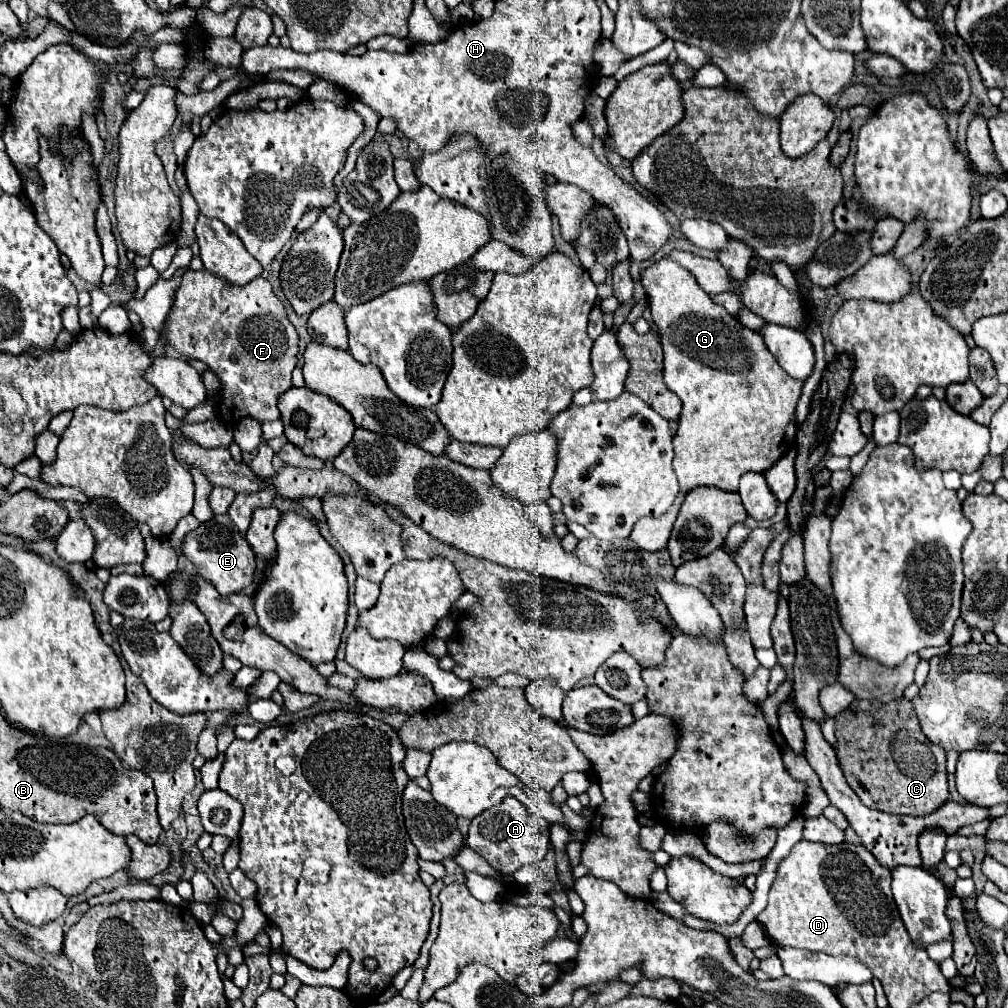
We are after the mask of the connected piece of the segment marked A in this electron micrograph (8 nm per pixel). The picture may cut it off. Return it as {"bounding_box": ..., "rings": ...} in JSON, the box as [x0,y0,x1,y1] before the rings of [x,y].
{"bounding_box":[467,797,549,873],"rings":[[[505,797],[499,805],[485,809],[471,821],[467,845],[485,857],[493,869],[501,873],[515,873],[519,867],[533,865],[547,855],[549,829],[549,821],[527,811],[527,807],[521,805],[515,797]]]}

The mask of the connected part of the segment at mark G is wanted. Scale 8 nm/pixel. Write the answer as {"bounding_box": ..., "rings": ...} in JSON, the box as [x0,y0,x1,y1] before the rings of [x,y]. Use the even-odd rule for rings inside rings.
{"bounding_box":[629,259,803,551],"rings":[[[661,259],[653,267],[645,269],[641,273],[641,283],[649,293],[649,307],[665,351],[665,385],[683,403],[679,429],[673,437],[673,469],[679,479],[679,495],[673,507],[667,509],[661,517],[643,517],[637,521],[629,537],[641,549],[657,551],[667,545],[679,507],[691,489],[699,485],[717,485],[723,491],[739,491],[739,479],[743,473],[765,473],[795,445],[795,405],[801,395],[803,381],[789,377],[777,365],[773,353],[765,349],[763,337],[757,331],[743,327],[733,315],[725,311],[725,307],[713,303],[709,295],[697,285],[693,275],[673,259]]]}

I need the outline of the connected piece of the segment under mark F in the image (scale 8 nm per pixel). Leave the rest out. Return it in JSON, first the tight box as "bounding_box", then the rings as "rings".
{"bounding_box":[161,269,297,423],"rings":[[[187,269],[181,277],[181,285],[175,295],[175,305],[169,313],[167,327],[161,329],[167,343],[175,347],[183,357],[205,361],[223,385],[223,405],[229,421],[241,417],[253,417],[261,423],[279,419],[277,397],[291,387],[291,371],[297,365],[297,331],[287,319],[283,303],[275,297],[267,279],[257,277],[247,285],[231,285],[225,279],[201,269]]]}

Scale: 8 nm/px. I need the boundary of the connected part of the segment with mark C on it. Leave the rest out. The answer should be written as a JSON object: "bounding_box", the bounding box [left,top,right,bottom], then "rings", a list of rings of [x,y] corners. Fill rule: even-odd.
{"bounding_box":[835,697,949,817],"rings":[[[907,697],[889,703],[881,703],[877,699],[853,701],[845,711],[835,715],[835,737],[837,737],[837,757],[845,773],[845,779],[869,809],[877,809],[891,815],[923,817],[939,809],[949,799],[945,751],[923,735],[913,703]]]}

